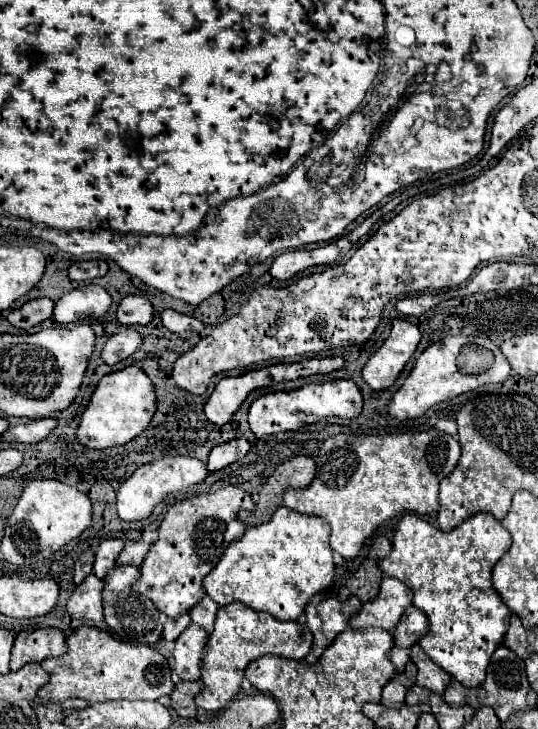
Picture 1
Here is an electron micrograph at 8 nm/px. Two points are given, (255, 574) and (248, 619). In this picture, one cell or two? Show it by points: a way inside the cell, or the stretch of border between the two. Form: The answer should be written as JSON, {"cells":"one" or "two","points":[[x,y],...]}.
{"cells":"two","points":[[220,607],[228,606],[233,602],[242,602],[245,606],[253,610],[266,612],[277,620],[283,622],[297,621]]}

